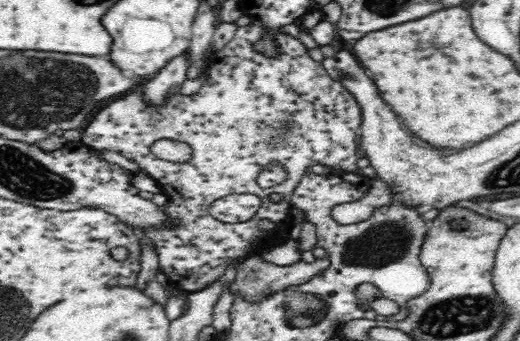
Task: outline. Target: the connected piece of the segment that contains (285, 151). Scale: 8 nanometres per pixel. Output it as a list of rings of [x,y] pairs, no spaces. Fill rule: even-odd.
[[[256,21],[246,26],[240,26],[238,31],[236,31],[236,35],[234,35],[234,39],[223,44],[219,50],[214,51],[211,67],[207,73],[206,83],[200,87],[198,93],[187,96],[178,92],[169,95],[165,99],[165,102],[162,102],[161,104],[152,104],[152,102],[146,100],[146,96],[144,96],[145,89],[135,89],[134,93],[128,93],[128,95],[124,95],[122,99],[116,99],[116,101],[108,103],[108,107],[104,107],[102,111],[98,111],[96,117],[88,123],[88,127],[86,127],[82,133],[80,141],[87,146],[93,147],[96,150],[108,149],[110,151],[116,151],[116,153],[120,153],[120,155],[124,155],[126,159],[130,159],[130,161],[137,163],[142,172],[148,174],[152,179],[155,179],[156,182],[158,182],[158,185],[161,185],[161,193],[166,196],[167,200],[163,205],[159,206],[159,209],[163,211],[163,215],[165,215],[165,219],[167,220],[165,221],[165,224],[148,226],[143,229],[143,232],[149,240],[149,243],[156,248],[161,271],[166,274],[168,282],[172,285],[173,289],[178,292],[192,293],[204,290],[207,287],[210,287],[215,281],[218,281],[218,279],[226,273],[226,269],[228,269],[230,265],[234,265],[234,261],[235,265],[240,267],[240,263],[249,259],[249,256],[256,254],[255,252],[257,250],[260,250],[260,252],[262,250],[266,251],[270,248],[281,246],[290,240],[291,237],[288,235],[288,231],[290,231],[290,226],[294,224],[291,216],[291,210],[294,207],[292,202],[292,197],[294,196],[293,192],[296,187],[300,185],[300,181],[302,181],[304,175],[306,175],[311,167],[314,167],[314,165],[323,165],[331,167],[334,171],[339,173],[356,172],[356,162],[358,161],[358,154],[361,152],[360,148],[358,148],[358,135],[360,134],[363,118],[362,110],[360,109],[355,96],[350,94],[350,91],[344,87],[343,83],[336,81],[336,79],[333,79],[328,74],[328,71],[324,68],[322,62],[312,59],[308,54],[308,48],[306,45],[290,33],[276,32],[273,35],[273,45],[275,45],[275,52],[273,54],[266,54],[266,52],[262,52],[262,50],[256,50],[256,43],[262,41],[268,33],[270,33],[270,30],[268,30],[266,26],[262,26],[262,23]],[[160,139],[173,139],[174,141],[187,143],[192,148],[192,159],[184,163],[175,164],[171,161],[166,161],[160,159],[160,157],[156,157],[156,155],[150,153],[150,147],[152,147],[156,141],[160,141]],[[276,163],[284,169],[286,177],[284,177],[281,183],[272,185],[271,187],[262,188],[258,184],[258,175],[260,175],[264,169],[268,169],[268,167],[272,167],[272,165],[276,165]],[[244,193],[252,193],[253,195],[258,195],[262,198],[262,205],[260,205],[258,213],[256,213],[252,219],[237,224],[227,224],[226,222],[221,222],[212,216],[210,205],[213,201],[222,197],[227,197],[228,195],[242,195]],[[272,193],[282,194],[284,196],[283,200],[277,204],[270,202],[268,197]],[[264,219],[274,223],[272,231],[266,232],[266,230],[262,230],[262,228],[258,226],[260,225],[260,221],[264,221]]]

